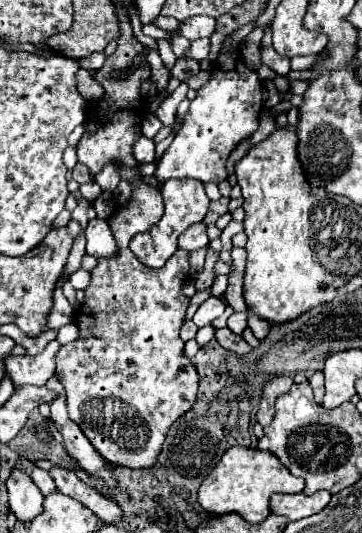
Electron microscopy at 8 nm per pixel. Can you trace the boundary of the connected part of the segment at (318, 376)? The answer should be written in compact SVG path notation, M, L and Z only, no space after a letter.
M320 370L314 372L314 376L310 378L310 386L314 390L314 400L318 404L322 404L322 396L324 396L324 374Z

